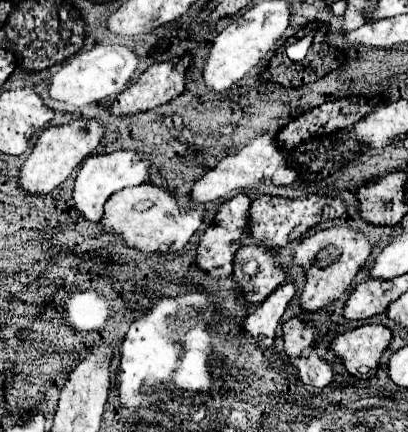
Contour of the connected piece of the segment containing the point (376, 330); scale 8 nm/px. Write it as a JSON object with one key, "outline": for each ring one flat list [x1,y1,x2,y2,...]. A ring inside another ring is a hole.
{"outline":[[368,323,338,335,330,349,344,361,348,373,358,379,374,377,380,367,380,357,392,341,392,331,378,323]]}

